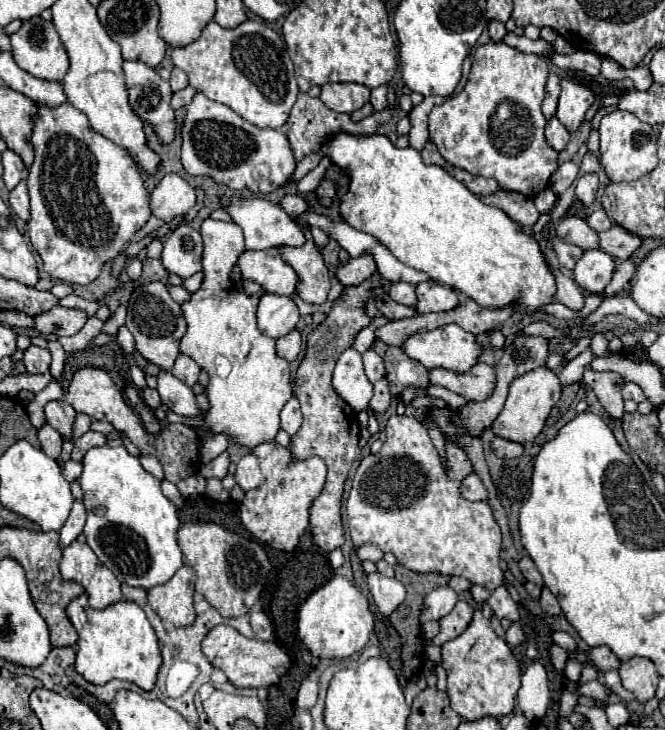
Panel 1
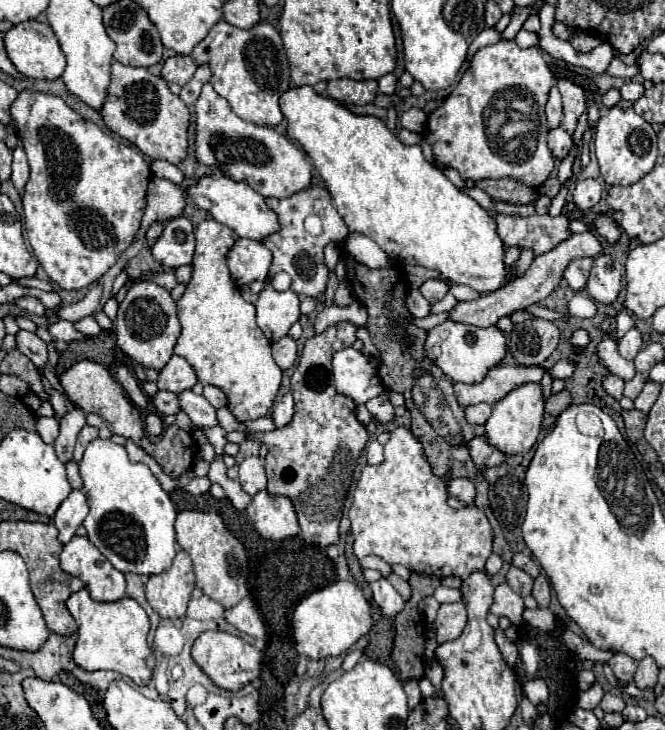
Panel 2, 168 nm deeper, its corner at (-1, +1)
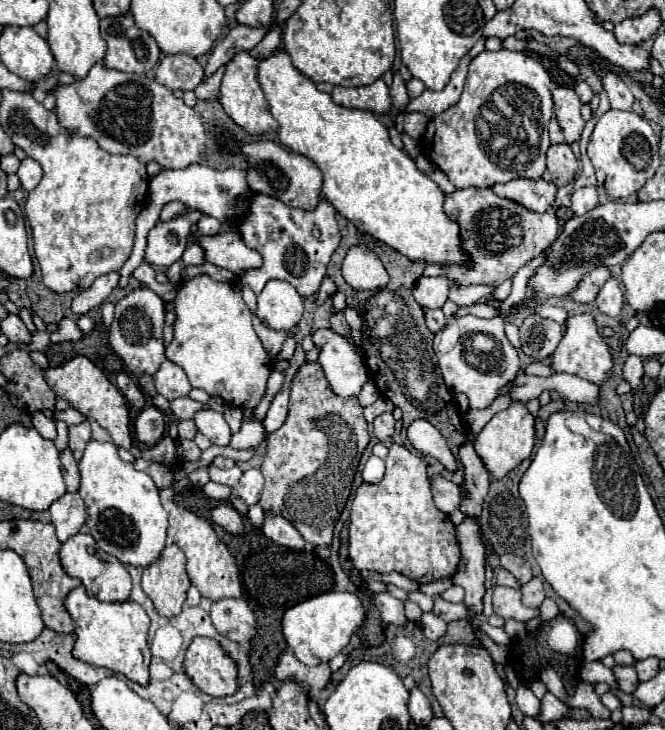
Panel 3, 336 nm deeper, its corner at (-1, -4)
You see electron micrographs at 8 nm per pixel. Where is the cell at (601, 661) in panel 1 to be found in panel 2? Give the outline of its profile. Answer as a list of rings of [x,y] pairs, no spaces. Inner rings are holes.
[[[616,653],[616,655],[608,661],[608,665],[612,667],[614,675],[616,675],[618,679],[622,679],[622,681],[632,681],[632,679],[634,679],[634,673],[636,673],[636,667],[638,667],[638,663],[636,663],[632,657],[624,655],[624,653]]]

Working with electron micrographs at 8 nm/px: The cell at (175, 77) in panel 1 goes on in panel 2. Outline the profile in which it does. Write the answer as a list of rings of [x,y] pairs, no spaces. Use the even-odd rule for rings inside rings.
[[[174,55],[168,57],[162,65],[162,79],[168,83],[178,83],[178,85],[186,85],[192,75],[196,71],[196,63],[192,61],[192,57],[186,55]]]

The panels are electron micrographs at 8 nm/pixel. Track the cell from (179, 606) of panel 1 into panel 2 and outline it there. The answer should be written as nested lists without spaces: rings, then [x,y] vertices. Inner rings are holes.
[[[178,551],[168,571],[150,575],[146,581],[146,599],[162,619],[180,619],[194,589],[192,559],[186,551]]]

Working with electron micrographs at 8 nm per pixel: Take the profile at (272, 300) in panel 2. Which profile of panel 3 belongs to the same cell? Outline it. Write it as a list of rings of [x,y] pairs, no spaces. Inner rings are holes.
[[[270,280],[258,296],[256,316],[270,330],[282,332],[294,328],[304,312],[304,302],[300,294],[282,280]]]

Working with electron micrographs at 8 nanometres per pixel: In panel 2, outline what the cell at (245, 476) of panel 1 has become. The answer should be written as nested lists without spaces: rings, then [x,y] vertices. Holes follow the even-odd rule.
[[[246,457],[240,463],[240,477],[238,477],[242,489],[254,497],[258,491],[262,491],[266,487],[266,473],[264,473],[264,465],[258,457]]]

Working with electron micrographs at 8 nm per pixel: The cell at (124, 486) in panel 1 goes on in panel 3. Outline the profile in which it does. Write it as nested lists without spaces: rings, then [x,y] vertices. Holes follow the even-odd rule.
[[[90,440],[78,468],[78,494],[86,502],[86,524],[96,544],[116,556],[124,566],[146,568],[158,562],[166,546],[168,512],[160,504],[160,490],[154,480],[146,472],[138,472],[130,462],[124,462],[112,442]]]

